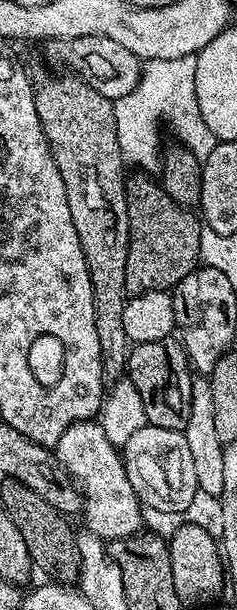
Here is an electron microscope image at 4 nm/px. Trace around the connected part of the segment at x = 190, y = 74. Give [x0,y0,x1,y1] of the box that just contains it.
[114,55,217,172]

